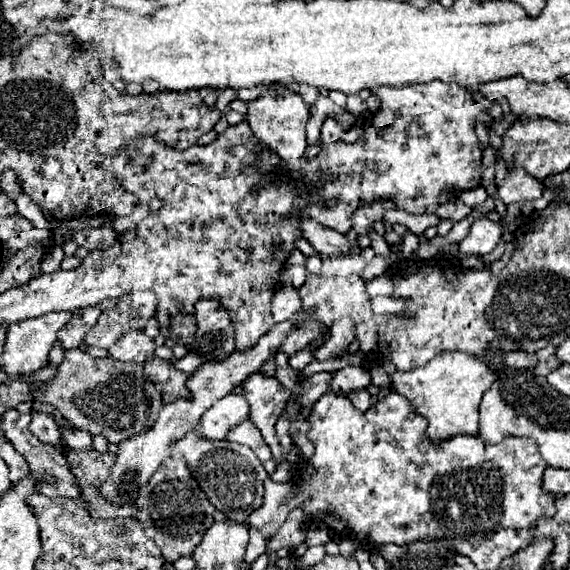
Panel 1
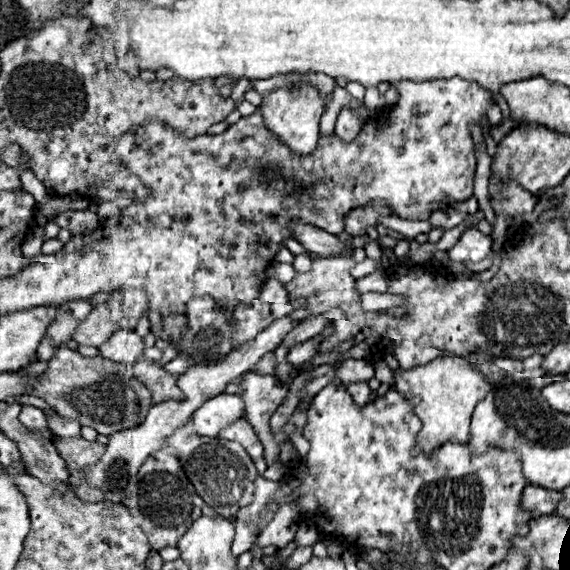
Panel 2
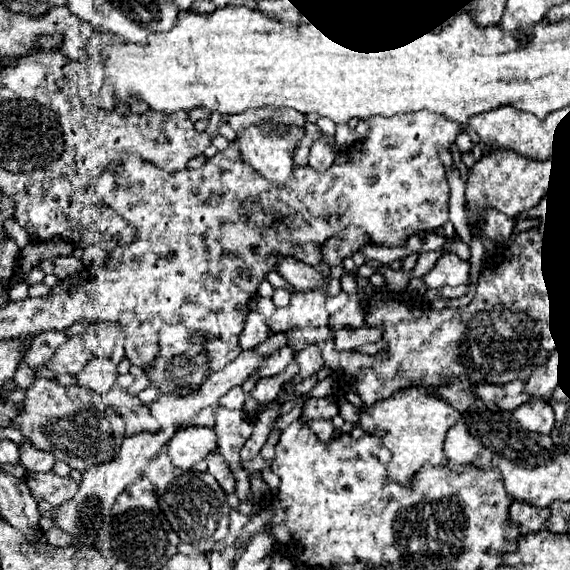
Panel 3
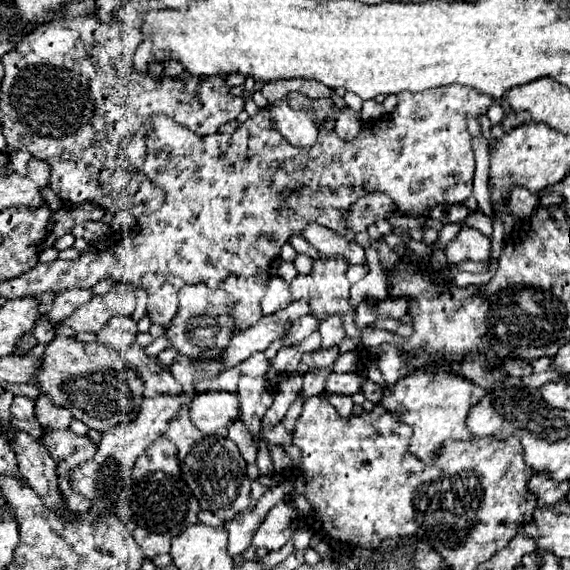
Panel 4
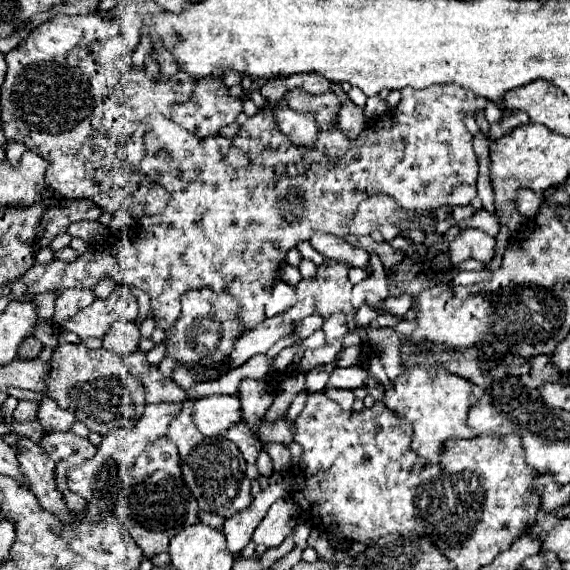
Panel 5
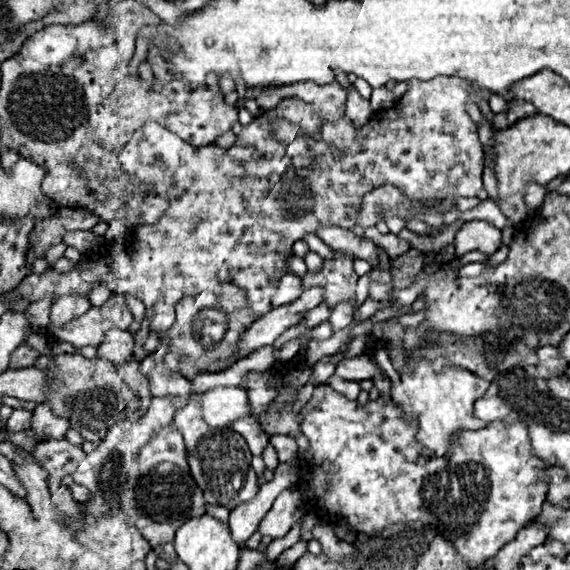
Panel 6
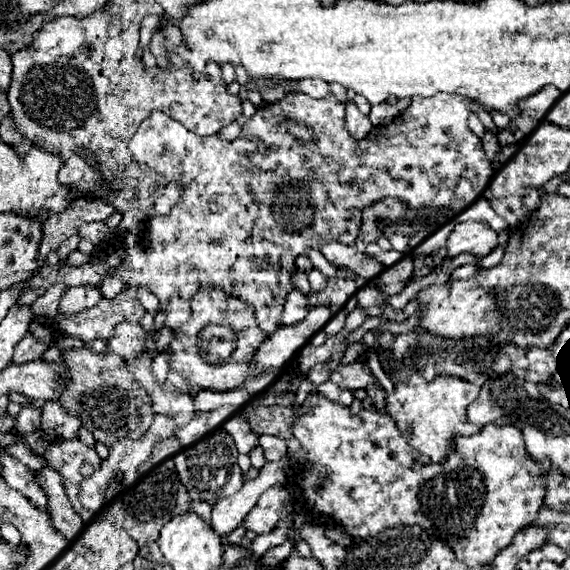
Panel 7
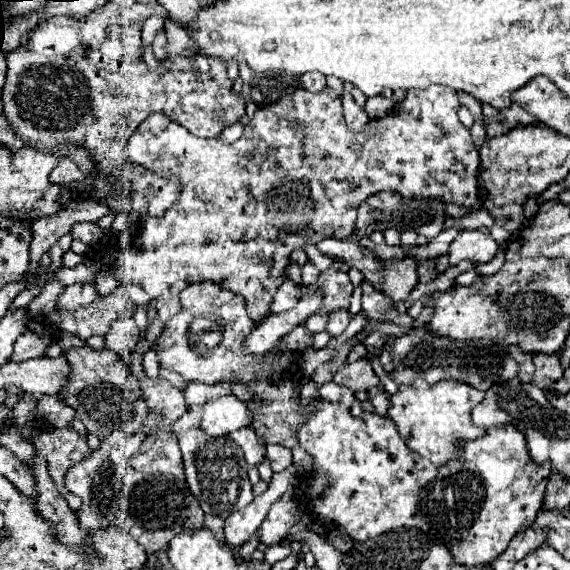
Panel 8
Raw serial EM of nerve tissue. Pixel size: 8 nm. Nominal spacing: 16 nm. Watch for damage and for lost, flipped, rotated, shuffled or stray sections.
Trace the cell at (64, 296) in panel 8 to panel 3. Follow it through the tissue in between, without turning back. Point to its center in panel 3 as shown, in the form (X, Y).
(43, 350)

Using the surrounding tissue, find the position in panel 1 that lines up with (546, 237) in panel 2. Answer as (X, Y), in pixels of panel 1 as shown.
(556, 223)

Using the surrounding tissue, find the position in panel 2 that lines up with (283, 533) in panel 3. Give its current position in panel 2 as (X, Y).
(312, 502)

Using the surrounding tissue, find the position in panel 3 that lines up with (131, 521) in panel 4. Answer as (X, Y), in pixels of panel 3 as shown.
(111, 556)

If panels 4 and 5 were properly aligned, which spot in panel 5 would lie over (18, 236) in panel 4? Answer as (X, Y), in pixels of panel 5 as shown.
(12, 234)

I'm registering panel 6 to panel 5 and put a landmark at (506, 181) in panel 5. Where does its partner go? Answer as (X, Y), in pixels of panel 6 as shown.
(511, 172)

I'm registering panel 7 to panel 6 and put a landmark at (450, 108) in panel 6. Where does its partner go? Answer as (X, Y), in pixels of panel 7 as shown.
(453, 124)

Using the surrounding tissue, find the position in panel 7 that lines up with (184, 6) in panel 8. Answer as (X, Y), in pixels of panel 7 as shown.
(179, 4)

